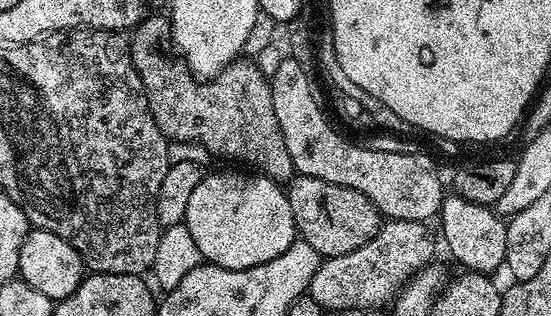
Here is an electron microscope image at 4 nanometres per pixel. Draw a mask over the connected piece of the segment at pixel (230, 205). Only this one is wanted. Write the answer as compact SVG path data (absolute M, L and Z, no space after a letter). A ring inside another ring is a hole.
M243 169L235 170L239 171L219 171L216 175L211 175L211 173L204 174L202 181L197 185L197 189L193 189L192 195L189 196L189 209L187 210L185 222L189 233L193 233L193 241L197 241L197 249L203 254L206 262L216 263L217 266L225 269L249 269L257 265L265 265L265 261L273 261L273 257L281 257L281 253L285 253L285 249L289 249L289 245L297 242L297 232L293 221L293 209L287 200L286 190L276 180L270 179L268 175L248 173Z

